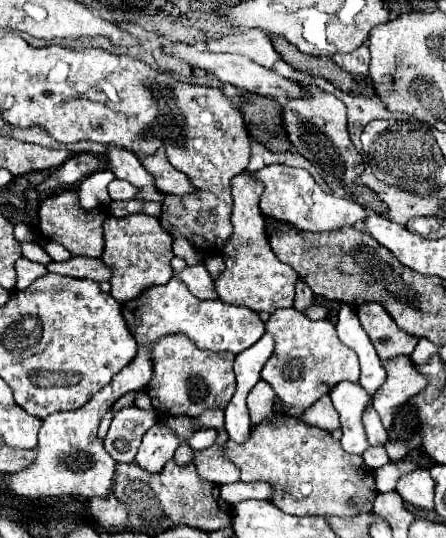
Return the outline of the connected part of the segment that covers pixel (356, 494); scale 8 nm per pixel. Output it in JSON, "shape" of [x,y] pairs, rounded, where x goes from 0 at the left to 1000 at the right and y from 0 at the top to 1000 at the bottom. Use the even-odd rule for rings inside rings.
{"shape":[[[632,770],[574,792],[547,825],[511,818],[507,851],[538,870],[543,896],[601,896],[614,907],[610,937],[628,941],[646,955],[664,959],[731,959],[753,955],[767,963],[798,959],[803,952],[785,941],[834,933],[843,926],[839,885],[816,866],[812,848],[789,848],[767,836],[762,822],[740,803],[691,792]],[[785,933],[785,937],[780,937]]]}

